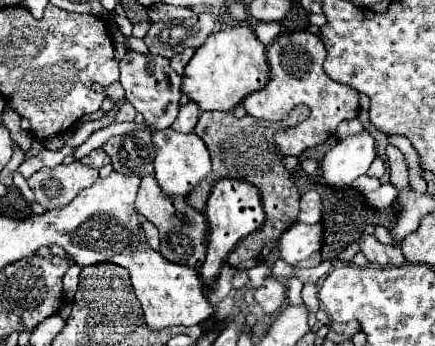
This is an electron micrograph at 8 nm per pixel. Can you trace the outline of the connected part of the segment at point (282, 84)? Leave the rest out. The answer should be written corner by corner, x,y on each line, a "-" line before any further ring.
307,30
281,34
273,44
267,46
267,58
271,68
269,84
243,100
247,114
272,122
285,120
297,105
309,106
311,114
305,122
275,132
275,144
285,156
299,156
303,150
323,144
329,136
335,134
337,126
343,120
353,120
359,114
359,90
333,82
323,70
325,56
327,50
319,36

